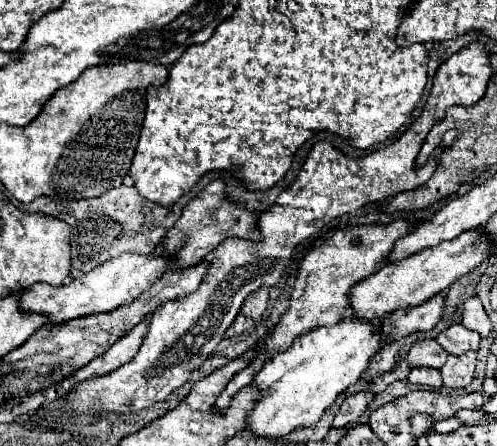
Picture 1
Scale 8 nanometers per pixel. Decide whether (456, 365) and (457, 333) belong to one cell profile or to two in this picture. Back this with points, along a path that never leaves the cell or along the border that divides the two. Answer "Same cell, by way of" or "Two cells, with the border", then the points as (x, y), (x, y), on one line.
Two cells, with the border (450, 355), (461, 356), (461, 354), (464, 354), (465, 352), (471, 350), (477, 351)

